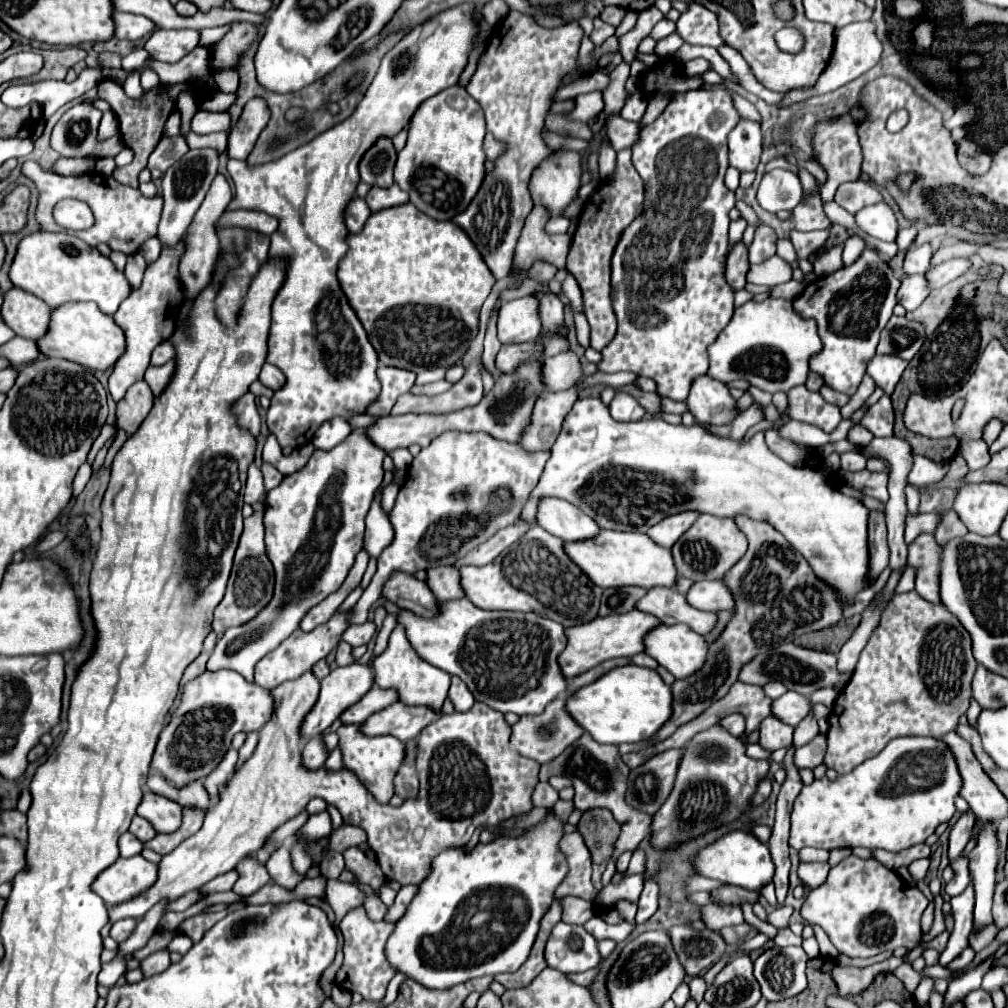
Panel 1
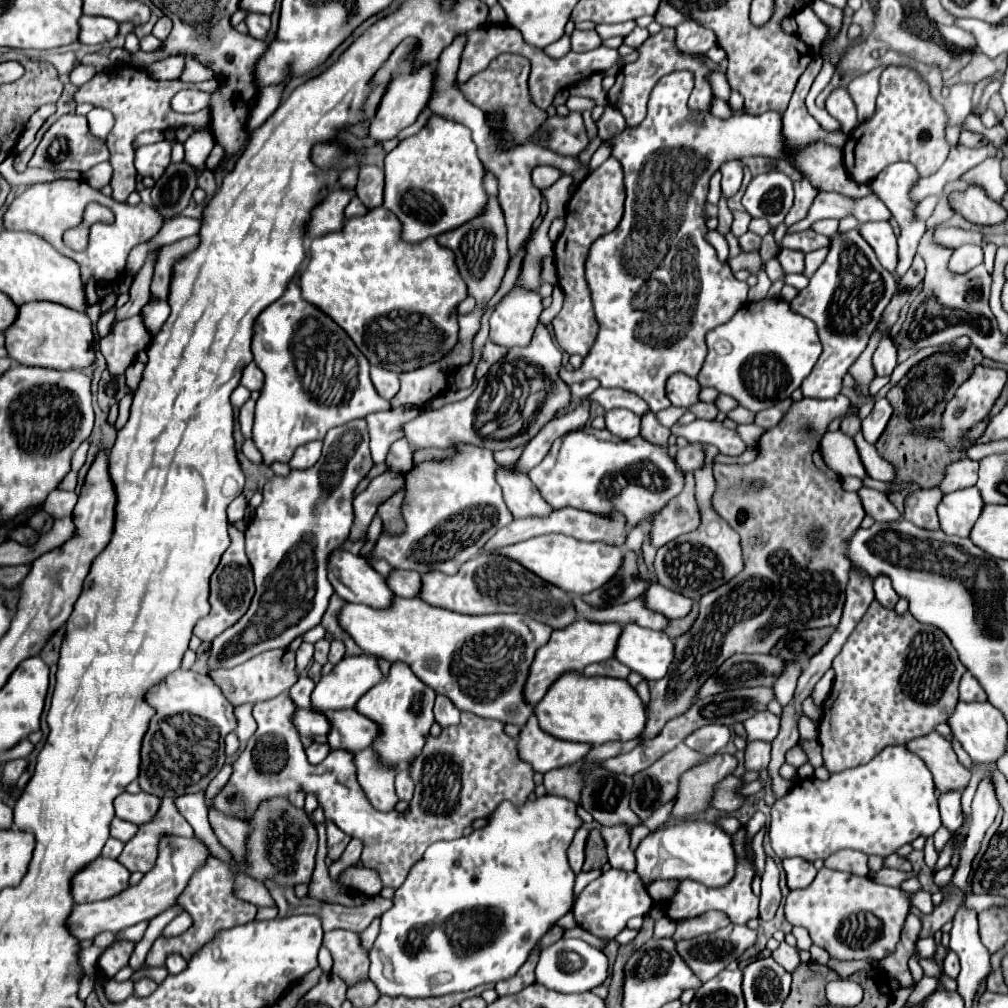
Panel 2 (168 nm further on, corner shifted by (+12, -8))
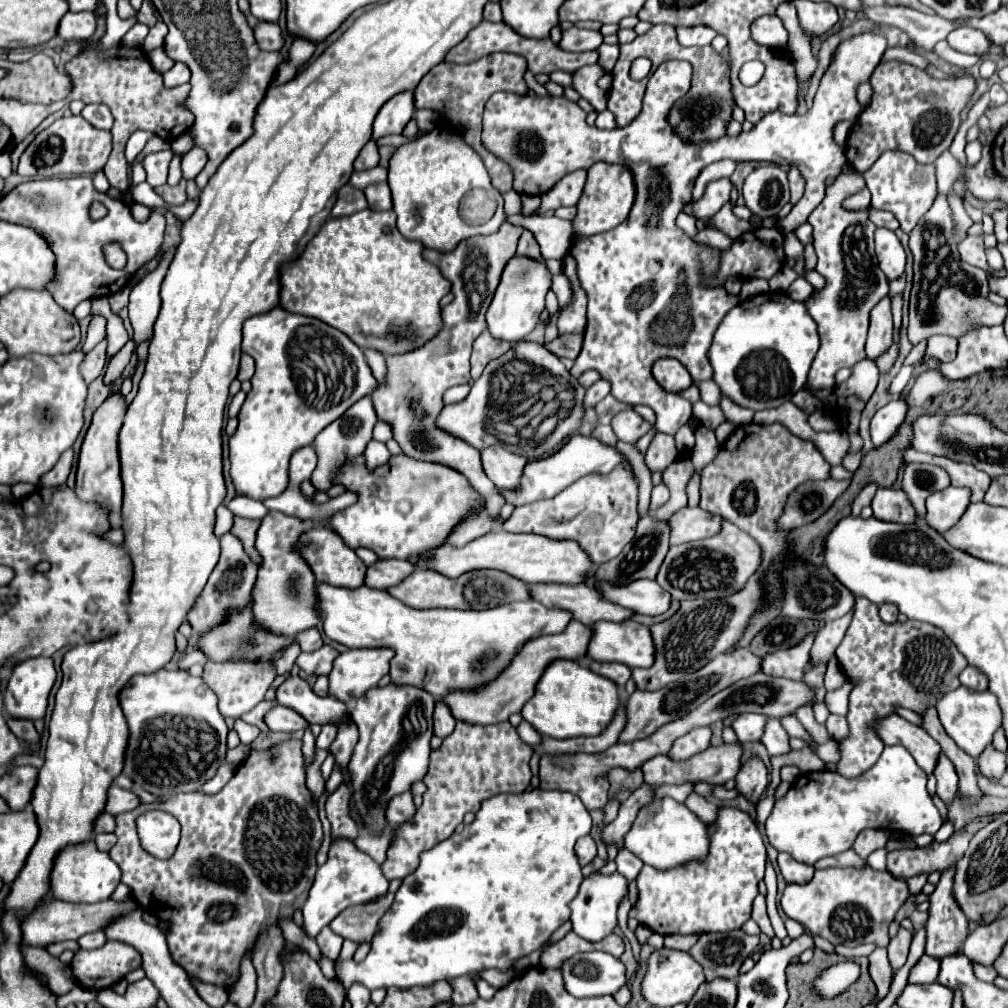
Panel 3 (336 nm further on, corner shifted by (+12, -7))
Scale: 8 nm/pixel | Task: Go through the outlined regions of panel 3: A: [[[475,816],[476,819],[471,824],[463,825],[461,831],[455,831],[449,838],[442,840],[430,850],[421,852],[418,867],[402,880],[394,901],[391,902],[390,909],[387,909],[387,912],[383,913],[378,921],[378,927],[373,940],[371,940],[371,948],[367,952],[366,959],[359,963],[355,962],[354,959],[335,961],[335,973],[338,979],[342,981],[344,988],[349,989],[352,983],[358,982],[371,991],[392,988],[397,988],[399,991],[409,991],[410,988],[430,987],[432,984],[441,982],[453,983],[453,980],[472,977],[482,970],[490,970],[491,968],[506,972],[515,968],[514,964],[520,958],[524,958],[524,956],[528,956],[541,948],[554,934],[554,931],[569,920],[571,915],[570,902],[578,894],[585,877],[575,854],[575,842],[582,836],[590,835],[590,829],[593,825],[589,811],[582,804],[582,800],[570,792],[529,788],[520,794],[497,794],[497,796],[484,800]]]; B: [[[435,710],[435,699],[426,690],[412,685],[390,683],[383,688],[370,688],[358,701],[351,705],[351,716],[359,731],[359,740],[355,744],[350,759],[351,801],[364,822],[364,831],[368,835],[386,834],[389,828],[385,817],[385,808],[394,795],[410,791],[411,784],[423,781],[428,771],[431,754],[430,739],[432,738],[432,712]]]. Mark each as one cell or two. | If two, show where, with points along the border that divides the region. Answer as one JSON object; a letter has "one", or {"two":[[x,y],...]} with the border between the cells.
{"A":"one","B":"one"}

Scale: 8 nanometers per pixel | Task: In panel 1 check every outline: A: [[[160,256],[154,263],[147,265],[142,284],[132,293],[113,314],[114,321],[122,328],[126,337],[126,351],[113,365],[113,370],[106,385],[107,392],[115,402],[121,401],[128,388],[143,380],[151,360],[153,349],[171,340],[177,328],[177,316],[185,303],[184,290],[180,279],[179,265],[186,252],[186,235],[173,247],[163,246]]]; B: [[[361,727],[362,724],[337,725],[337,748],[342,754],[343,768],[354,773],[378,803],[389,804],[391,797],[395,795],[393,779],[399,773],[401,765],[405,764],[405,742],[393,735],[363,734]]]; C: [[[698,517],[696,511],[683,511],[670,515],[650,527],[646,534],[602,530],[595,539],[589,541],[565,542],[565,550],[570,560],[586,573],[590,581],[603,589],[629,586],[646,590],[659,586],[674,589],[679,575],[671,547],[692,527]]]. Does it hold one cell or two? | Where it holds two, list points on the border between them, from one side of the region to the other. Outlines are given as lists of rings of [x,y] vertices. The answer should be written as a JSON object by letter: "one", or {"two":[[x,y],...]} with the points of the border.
{"A":"one","B":"one","C":{"two":[[644,534],[647,534],[658,544],[670,548]]}}

